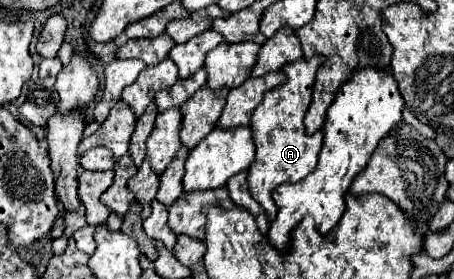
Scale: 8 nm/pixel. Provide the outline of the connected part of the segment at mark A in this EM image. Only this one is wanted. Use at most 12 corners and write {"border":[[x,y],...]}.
{"border":[[323,57],[283,65],[251,117],[249,191],[273,221],[271,191],[317,165],[323,129],[303,125]]}

